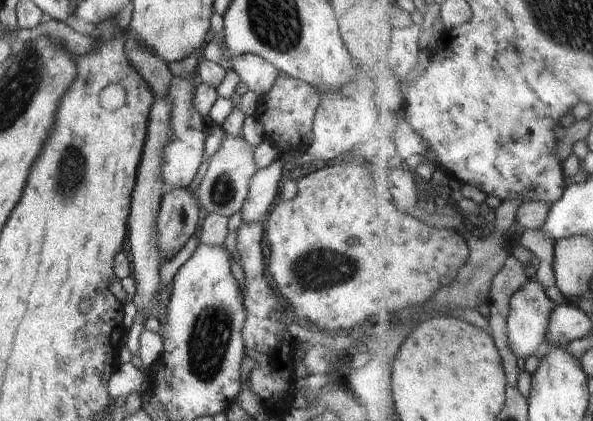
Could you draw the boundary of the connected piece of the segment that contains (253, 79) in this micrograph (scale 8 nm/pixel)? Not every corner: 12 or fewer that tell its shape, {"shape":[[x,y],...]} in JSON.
{"shape":[[255,54],[231,59],[241,83],[265,96],[281,72]]}

